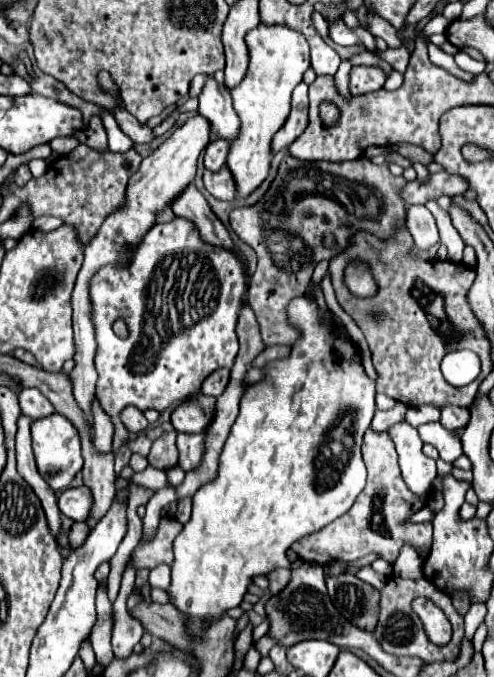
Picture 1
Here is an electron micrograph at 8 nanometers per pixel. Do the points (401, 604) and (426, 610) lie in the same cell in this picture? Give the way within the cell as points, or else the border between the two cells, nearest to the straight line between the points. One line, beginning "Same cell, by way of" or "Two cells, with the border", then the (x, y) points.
Two cells, with the border (432, 600), (420, 597), (411, 606), (413, 612), (421, 619), (424, 635), (427, 635), (431, 644), (444, 646)

